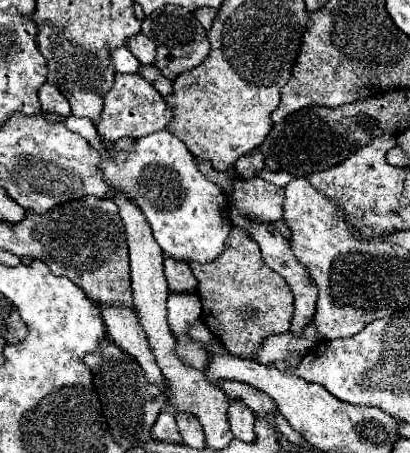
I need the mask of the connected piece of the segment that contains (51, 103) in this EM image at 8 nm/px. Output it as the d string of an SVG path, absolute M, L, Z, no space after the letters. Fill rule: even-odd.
M46 82L40 88L38 98L40 98L40 104L42 104L44 112L52 112L52 114L58 114L58 116L64 116L64 118L70 114L70 104L56 86Z

